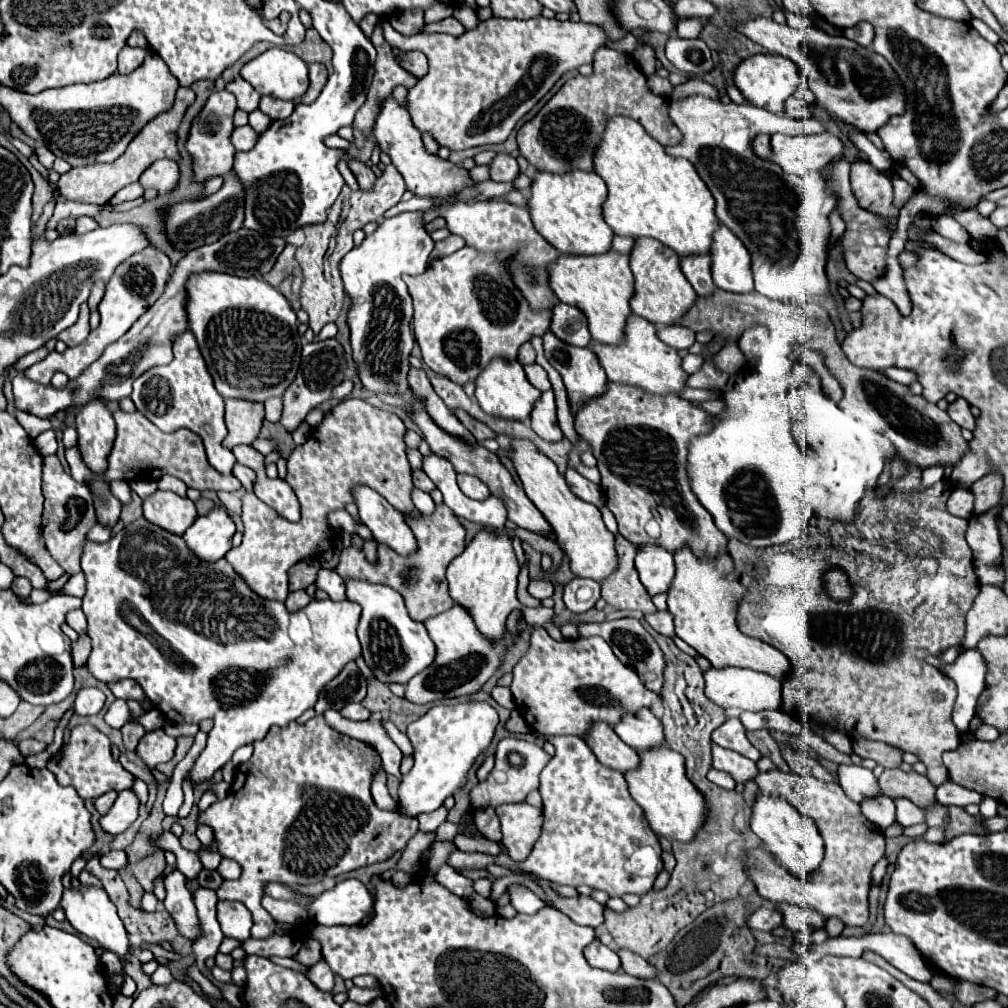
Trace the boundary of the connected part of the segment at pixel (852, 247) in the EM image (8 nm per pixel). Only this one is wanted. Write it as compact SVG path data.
M845 158L833 162L831 166L825 166L821 170L821 180L825 182L825 190L835 196L837 200L837 210L841 214L841 218L847 224L845 234L841 236L841 246L843 246L843 258L847 268L851 270L851 274L855 274L861 280L873 282L875 278L879 278L885 270L885 258L887 258L887 246L889 246L889 230L883 226L883 218L877 214L871 214L867 210L863 210L861 206L857 206L857 200L851 192L849 186L849 162Z

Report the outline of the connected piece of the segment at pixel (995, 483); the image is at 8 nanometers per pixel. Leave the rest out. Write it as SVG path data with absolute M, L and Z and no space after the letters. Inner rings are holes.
M989 474L971 486L971 492L975 494L975 514L977 516L999 504L1001 488L1003 488L1003 478L999 474Z

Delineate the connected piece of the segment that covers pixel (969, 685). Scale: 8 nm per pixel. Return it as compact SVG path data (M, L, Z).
M975 650L959 654L953 666L941 666L941 670L957 682L959 694L953 706L953 722L959 732L969 730L969 722L975 716L975 704L985 688L985 660Z

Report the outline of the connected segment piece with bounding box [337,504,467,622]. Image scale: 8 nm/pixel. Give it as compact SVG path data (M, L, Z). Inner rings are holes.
M439 504L433 514L425 516L407 516L407 526L413 530L417 540L417 552L413 556L399 556L395 550L379 544L377 546L377 560L369 562L361 548L345 548L341 550L341 562L337 566L339 576L353 576L353 578L365 578L369 582L379 582L395 588L399 594L403 594L405 606L417 622L425 622L431 616L437 616L445 610L449 610L455 602L449 596L445 570L453 558L457 558L465 550L465 528L459 522L459 518L453 514L453 510L445 504Z

